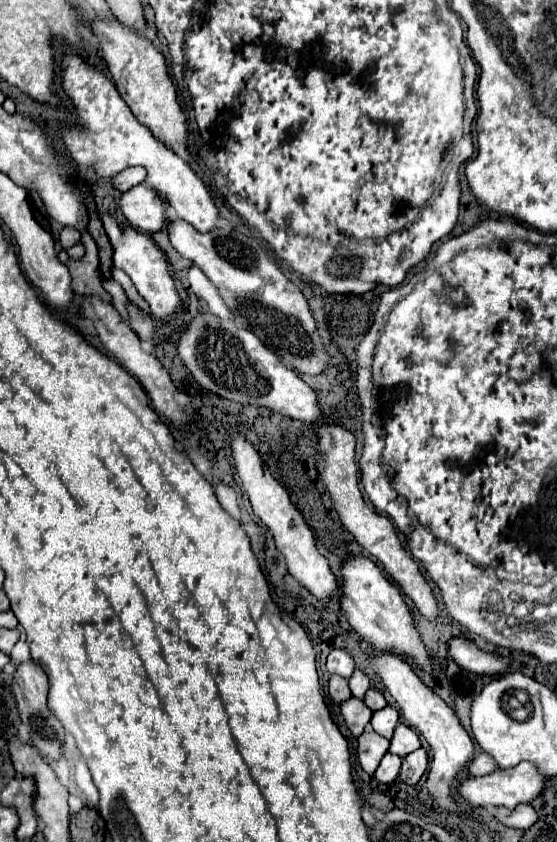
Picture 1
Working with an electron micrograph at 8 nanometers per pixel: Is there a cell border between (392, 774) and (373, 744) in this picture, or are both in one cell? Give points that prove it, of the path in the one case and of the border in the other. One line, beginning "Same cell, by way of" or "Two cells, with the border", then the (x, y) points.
Two cells, with the border (373, 776), (374, 772), (376, 772), (376, 770), (378, 769), (378, 766), (380, 765), (382, 758), (387, 753), (389, 753)

